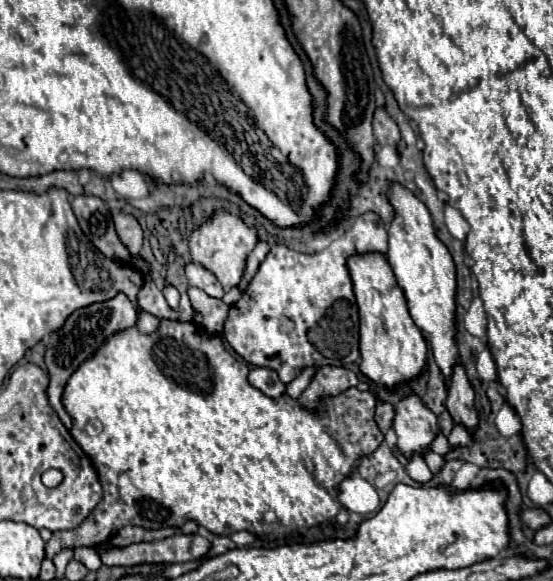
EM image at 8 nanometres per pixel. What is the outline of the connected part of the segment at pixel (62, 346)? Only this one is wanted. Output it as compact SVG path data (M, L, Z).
M119 294L115 296L113 300L107 300L103 304L91 304L87 308L81 308L77 312L73 312L63 330L57 330L53 332L45 344L47 344L47 350L45 350L45 364L47 364L47 370L49 370L49 378L51 378L51 384L47 388L47 394L49 394L49 404L53 406L53 410L59 414L61 422L71 428L73 426L73 420L71 416L67 414L61 398L63 398L63 390L65 390L65 384L69 382L69 376L85 362L89 360L91 356L95 356L95 352L101 348L101 344L105 344L105 340L109 340L109 336L117 334L117 332L123 332L127 328L133 328L137 322L137 312L135 308L131 306L129 298Z

